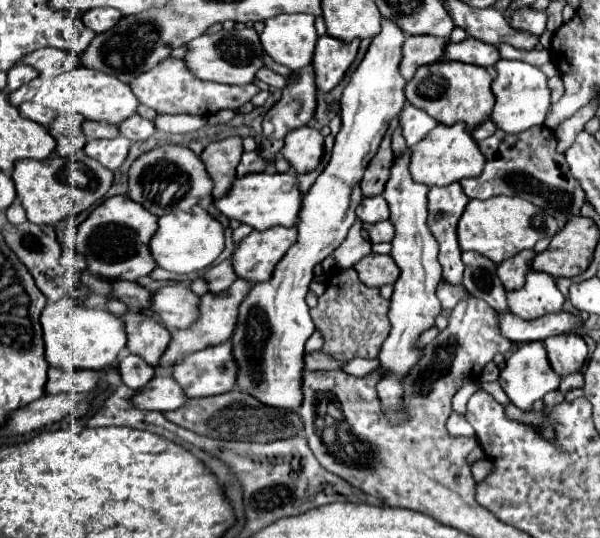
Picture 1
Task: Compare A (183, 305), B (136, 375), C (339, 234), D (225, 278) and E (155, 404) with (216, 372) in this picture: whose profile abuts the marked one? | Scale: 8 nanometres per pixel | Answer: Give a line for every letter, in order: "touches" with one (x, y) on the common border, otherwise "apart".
A: apart
B: apart
C: touches (235, 362)
D: apart
E: touches (178, 384)

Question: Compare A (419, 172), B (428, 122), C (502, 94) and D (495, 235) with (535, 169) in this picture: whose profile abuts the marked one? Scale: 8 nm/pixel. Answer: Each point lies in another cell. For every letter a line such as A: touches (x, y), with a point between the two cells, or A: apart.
A: touches (482, 167)
B: apart
C: touches (518, 132)
D: touches (521, 199)

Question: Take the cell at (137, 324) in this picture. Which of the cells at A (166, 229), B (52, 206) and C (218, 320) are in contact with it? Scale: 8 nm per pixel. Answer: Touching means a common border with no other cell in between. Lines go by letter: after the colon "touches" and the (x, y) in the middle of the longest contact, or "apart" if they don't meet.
A: apart
B: apart
C: touches (165, 350)

